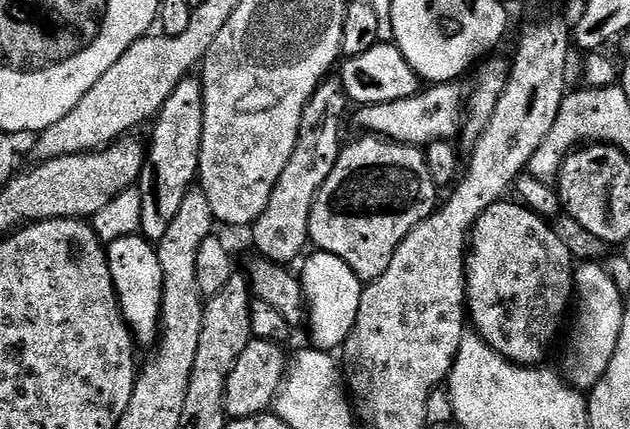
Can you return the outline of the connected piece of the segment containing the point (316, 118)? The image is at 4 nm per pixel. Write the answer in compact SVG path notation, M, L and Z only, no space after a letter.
M325 79L314 91L310 103L306 103L294 155L290 155L290 163L286 163L270 195L266 211L262 211L260 218L250 227L252 241L256 244L255 252L266 260L291 266L292 260L296 256L299 258L305 252L304 248L309 248L308 224L312 201L322 183L330 179L330 171L334 171L334 163L338 163L340 158L340 136L344 133L344 116L348 108L348 92L344 89L344 82L339 79Z

